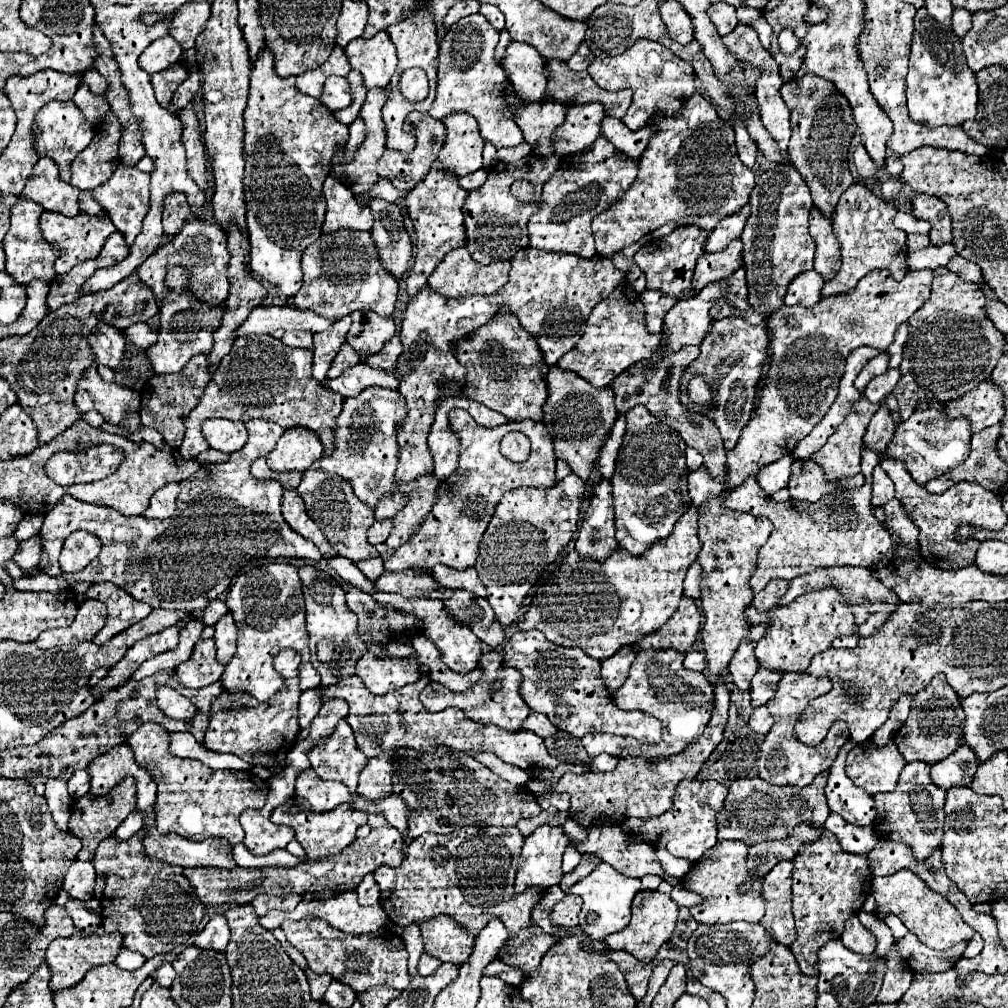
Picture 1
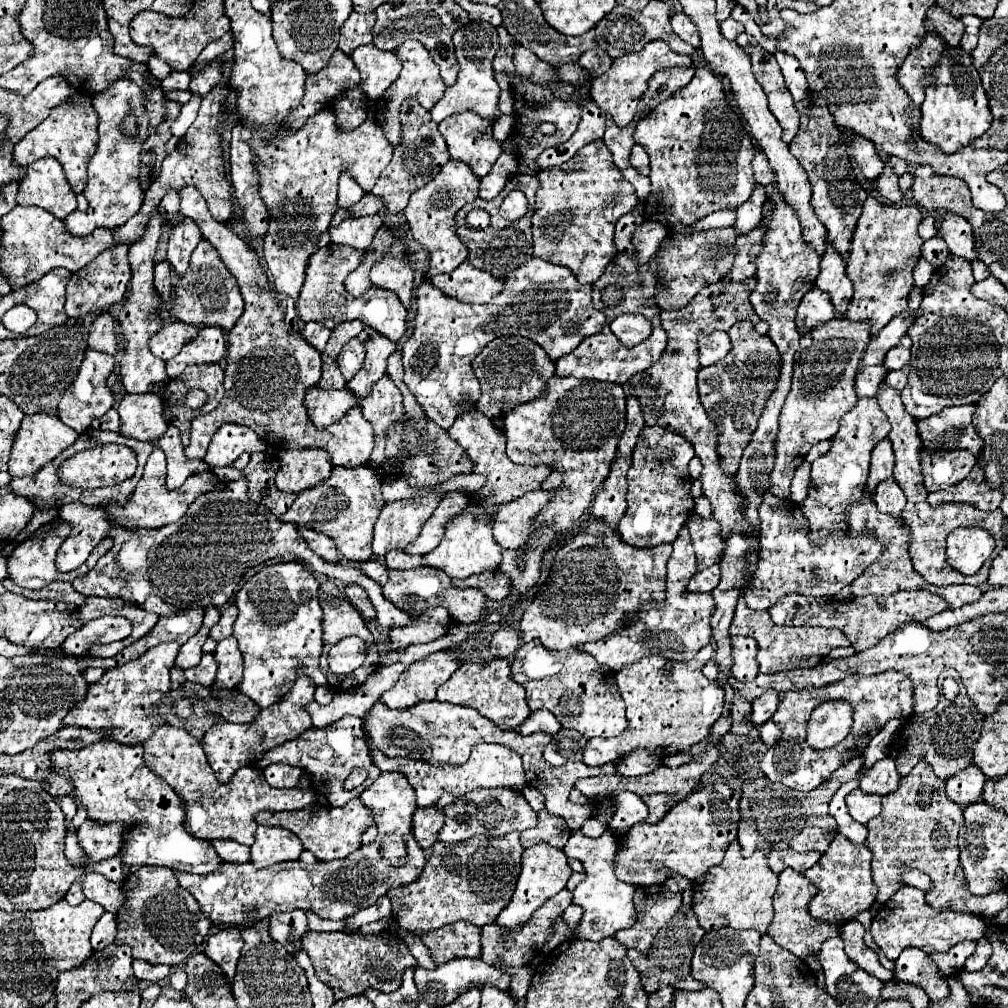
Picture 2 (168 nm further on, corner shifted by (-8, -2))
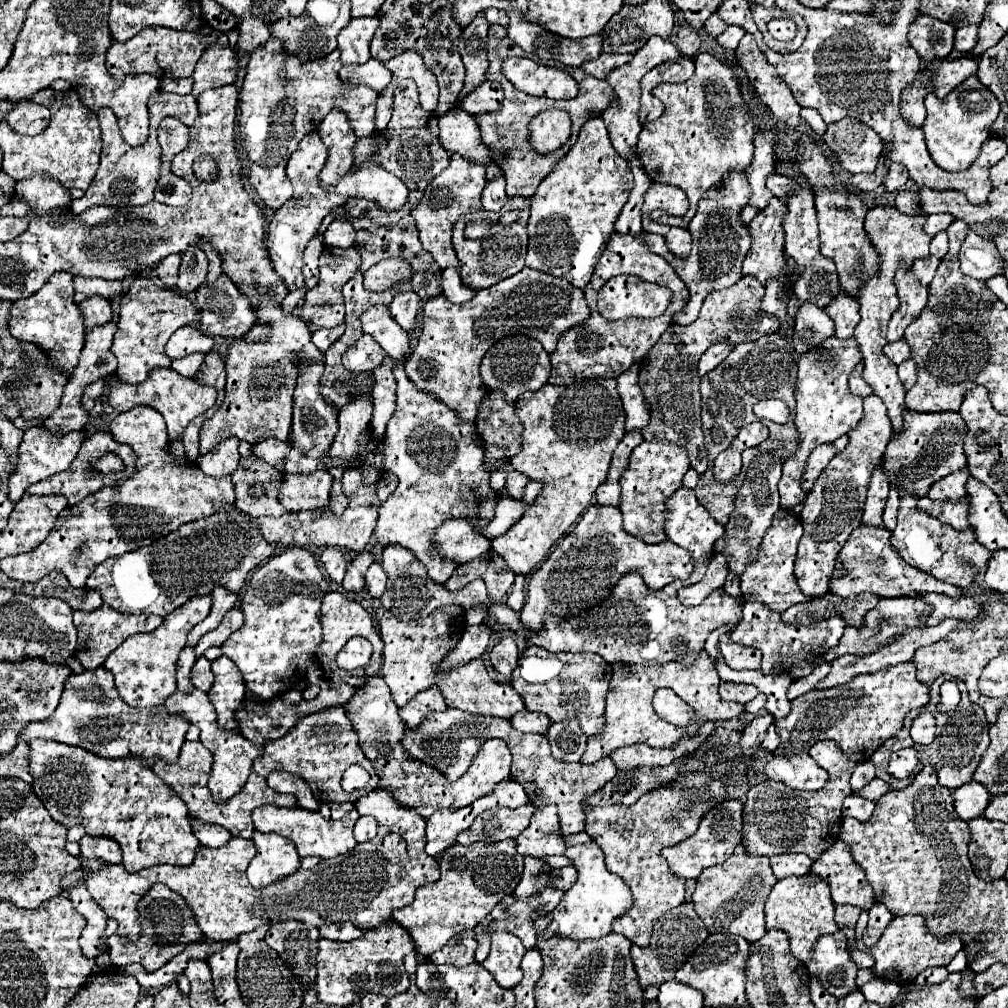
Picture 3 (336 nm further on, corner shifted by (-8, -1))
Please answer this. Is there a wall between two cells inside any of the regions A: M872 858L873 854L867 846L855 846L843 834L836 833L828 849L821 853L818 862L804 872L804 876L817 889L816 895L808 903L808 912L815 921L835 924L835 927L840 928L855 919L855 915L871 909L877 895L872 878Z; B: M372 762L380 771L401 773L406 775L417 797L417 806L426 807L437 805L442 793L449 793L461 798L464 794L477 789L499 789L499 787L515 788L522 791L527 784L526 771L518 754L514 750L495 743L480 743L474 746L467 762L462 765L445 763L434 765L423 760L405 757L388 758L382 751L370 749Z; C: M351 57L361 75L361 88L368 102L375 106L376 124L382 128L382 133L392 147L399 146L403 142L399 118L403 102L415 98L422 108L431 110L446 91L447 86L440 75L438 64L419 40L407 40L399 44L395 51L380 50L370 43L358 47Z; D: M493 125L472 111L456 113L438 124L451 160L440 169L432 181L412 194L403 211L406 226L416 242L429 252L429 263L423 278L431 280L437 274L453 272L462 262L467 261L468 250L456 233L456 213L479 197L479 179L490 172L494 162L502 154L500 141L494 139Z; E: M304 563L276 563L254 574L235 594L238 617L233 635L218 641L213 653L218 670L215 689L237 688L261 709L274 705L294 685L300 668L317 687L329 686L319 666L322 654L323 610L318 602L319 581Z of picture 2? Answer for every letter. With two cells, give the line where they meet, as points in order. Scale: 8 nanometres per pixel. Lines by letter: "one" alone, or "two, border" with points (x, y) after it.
A: one
B: one
C: two, border (395, 51), (395, 55), (401, 62), (400, 71), (374, 104)
D: two, border (451, 159), (464, 162), (478, 179)
E: two, border (232, 636), (237, 640), (243, 665), (241, 679), (237, 687)

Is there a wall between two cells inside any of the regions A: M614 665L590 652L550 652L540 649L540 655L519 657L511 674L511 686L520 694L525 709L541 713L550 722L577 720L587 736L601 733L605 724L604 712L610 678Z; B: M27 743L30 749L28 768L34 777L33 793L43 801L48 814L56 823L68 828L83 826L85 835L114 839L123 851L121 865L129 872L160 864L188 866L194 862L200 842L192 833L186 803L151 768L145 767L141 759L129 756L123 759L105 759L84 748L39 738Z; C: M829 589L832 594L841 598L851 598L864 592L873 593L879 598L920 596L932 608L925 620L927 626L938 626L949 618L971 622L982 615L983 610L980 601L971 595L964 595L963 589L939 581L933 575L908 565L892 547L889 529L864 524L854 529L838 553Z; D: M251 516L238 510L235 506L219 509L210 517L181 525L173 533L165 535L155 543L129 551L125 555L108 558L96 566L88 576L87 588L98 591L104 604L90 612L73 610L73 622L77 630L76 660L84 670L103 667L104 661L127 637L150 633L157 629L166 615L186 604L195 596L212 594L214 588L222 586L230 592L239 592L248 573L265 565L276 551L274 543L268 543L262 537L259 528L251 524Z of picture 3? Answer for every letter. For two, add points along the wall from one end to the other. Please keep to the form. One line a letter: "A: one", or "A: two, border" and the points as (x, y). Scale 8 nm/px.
A: one
B: one
C: two, border (918, 595), (930, 591), (939, 592), (954, 598), (965, 595)
D: two, border (104, 604), (108, 604), (120, 612), (150, 613), (162, 618)

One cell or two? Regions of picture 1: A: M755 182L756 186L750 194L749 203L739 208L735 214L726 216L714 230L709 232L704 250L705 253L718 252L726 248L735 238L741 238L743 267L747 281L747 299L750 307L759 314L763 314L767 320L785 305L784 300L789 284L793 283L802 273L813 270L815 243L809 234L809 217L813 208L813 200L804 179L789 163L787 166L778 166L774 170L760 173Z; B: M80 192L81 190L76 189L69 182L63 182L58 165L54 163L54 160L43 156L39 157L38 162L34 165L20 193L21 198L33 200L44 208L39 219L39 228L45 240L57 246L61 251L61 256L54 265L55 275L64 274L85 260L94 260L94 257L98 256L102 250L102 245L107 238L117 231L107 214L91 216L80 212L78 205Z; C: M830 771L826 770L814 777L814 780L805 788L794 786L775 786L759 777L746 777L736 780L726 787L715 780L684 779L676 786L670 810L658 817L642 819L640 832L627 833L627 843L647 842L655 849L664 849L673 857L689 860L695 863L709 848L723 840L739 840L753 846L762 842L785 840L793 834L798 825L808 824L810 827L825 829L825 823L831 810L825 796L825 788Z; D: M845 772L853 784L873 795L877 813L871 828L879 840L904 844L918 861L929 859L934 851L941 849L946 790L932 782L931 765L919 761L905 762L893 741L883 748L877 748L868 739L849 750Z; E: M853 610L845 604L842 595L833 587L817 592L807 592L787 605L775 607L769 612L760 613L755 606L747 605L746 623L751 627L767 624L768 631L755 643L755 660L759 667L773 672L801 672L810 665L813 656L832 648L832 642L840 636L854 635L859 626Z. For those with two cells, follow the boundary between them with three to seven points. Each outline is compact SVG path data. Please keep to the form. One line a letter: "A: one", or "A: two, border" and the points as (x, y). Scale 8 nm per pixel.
A: two, border (749, 202), (750, 213), (741, 231), (741, 237)
B: two, border (44, 211), (56, 211), (67, 216), (81, 213)
C: two, border (729, 787), (723, 806), (716, 815), (716, 839), (718, 842)
D: two, border (906, 762), (899, 772), (894, 789), (889, 792), (879, 791), (873, 795)
E: one

